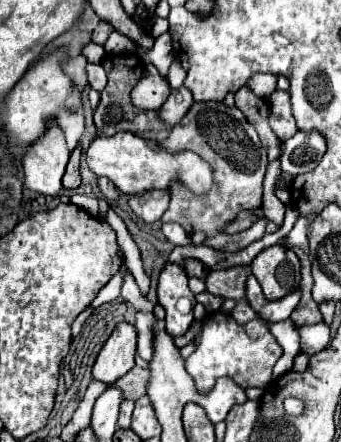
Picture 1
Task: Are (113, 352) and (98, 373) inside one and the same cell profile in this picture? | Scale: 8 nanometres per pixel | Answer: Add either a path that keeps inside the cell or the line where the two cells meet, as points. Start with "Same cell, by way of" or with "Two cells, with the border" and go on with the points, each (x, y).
Same cell, by way of (107, 363)

